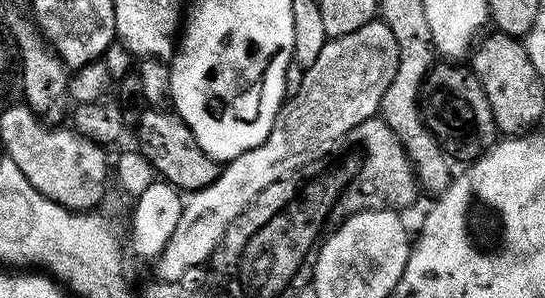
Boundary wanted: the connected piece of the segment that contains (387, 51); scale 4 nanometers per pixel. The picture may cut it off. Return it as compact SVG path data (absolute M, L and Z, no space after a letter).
M374 19L368 21L359 31L351 31L351 35L331 37L325 42L323 51L319 51L319 59L311 63L303 75L303 83L299 83L299 91L291 95L277 112L275 123L263 143L259 147L247 150L234 161L222 168L221 174L202 189L194 189L184 198L179 215L179 223L175 223L175 231L171 239L163 247L163 251L155 258L157 264L156 280L177 281L189 269L204 266L217 250L227 227L239 214L254 201L264 189L271 187L279 179L290 176L302 165L318 161L338 148L345 136L359 123L378 116L383 91L391 87L391 79L395 79L395 71L399 67L399 51L395 43L395 35L386 21Z

